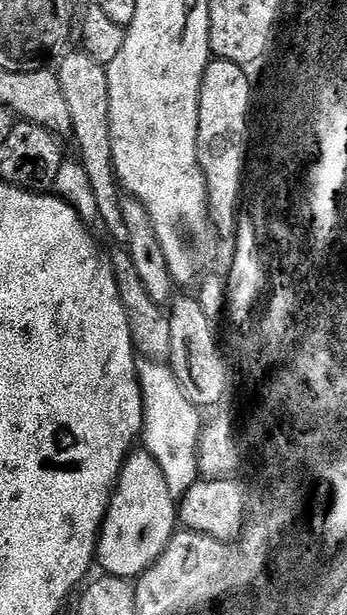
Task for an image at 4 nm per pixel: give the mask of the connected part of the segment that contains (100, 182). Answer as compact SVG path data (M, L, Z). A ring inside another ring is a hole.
M78 49L68 55L58 66L62 97L70 111L72 122L71 138L76 138L76 147L80 150L79 162L83 163L90 177L94 197L98 201L99 222L108 226L112 235L129 234L126 211L120 208L121 188L118 186L116 169L112 166L112 134L108 124L108 73L106 67L97 63L91 55Z

